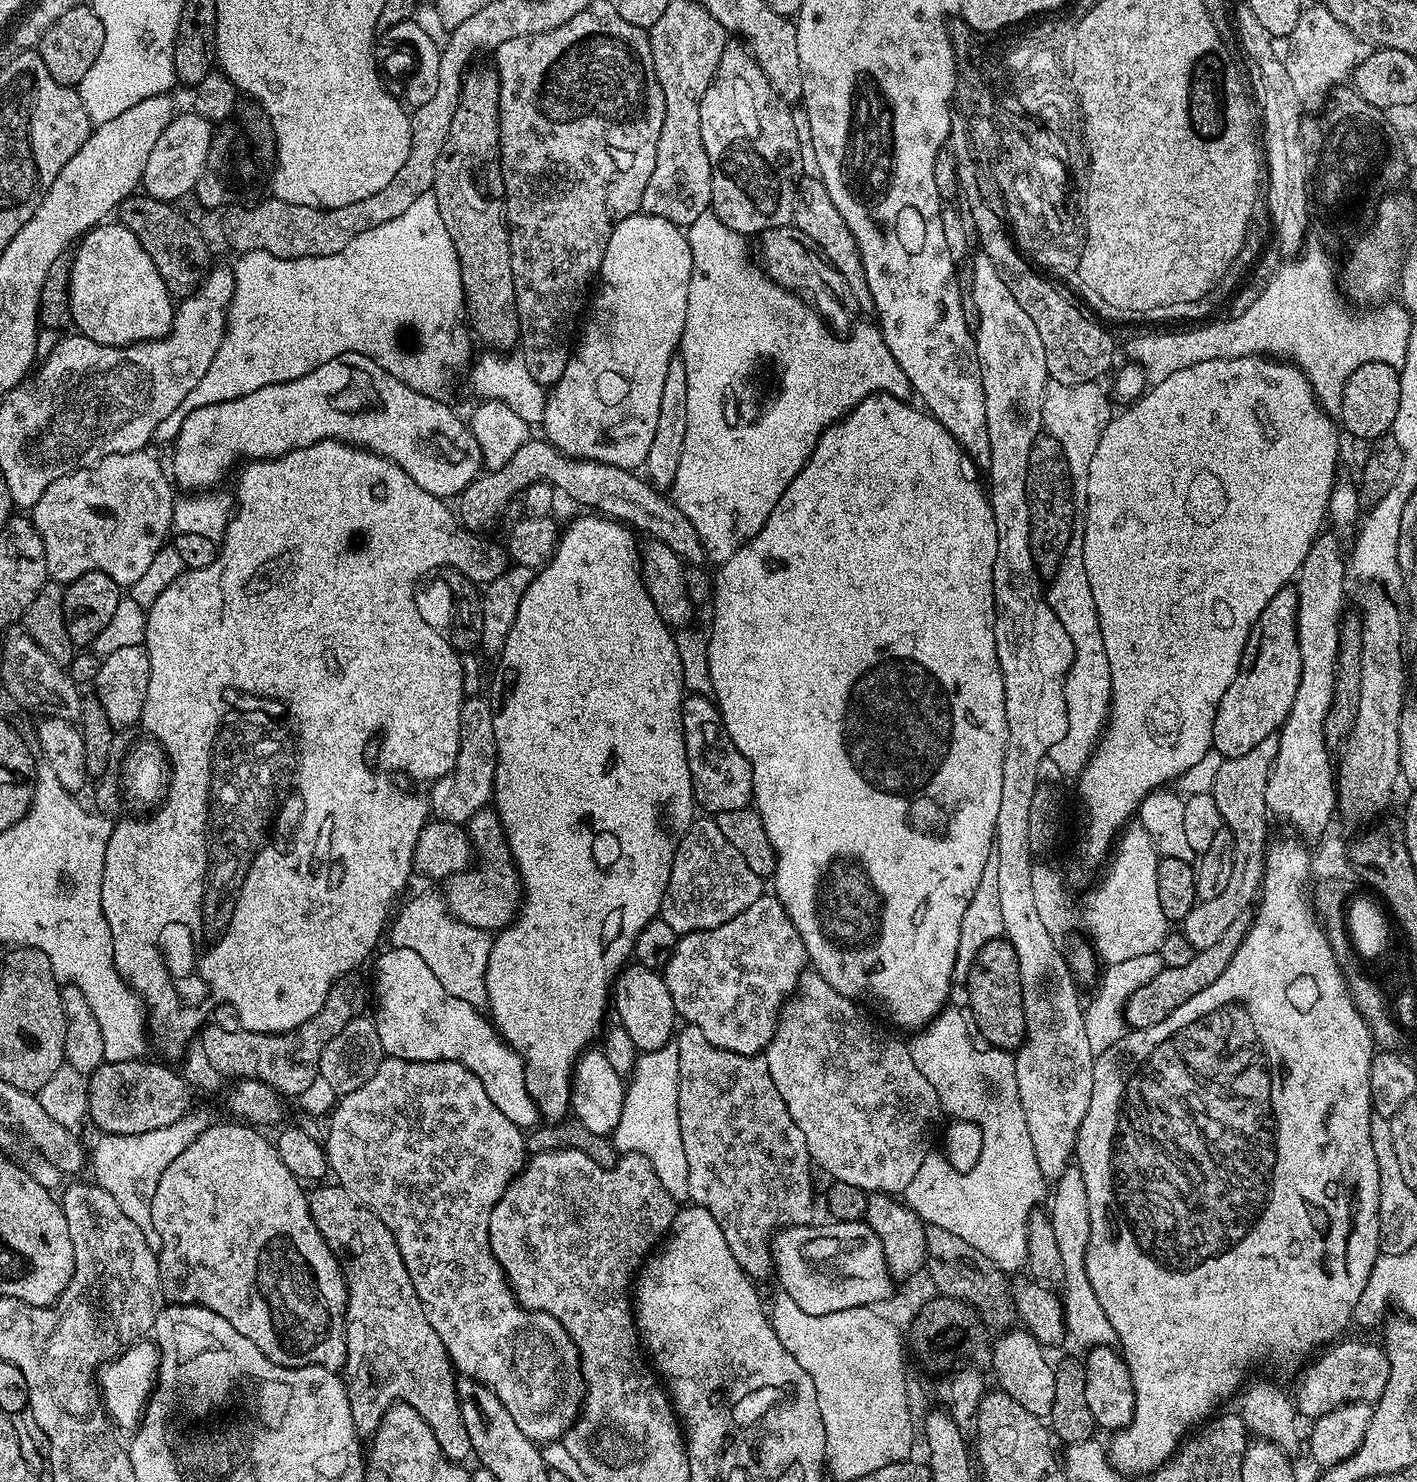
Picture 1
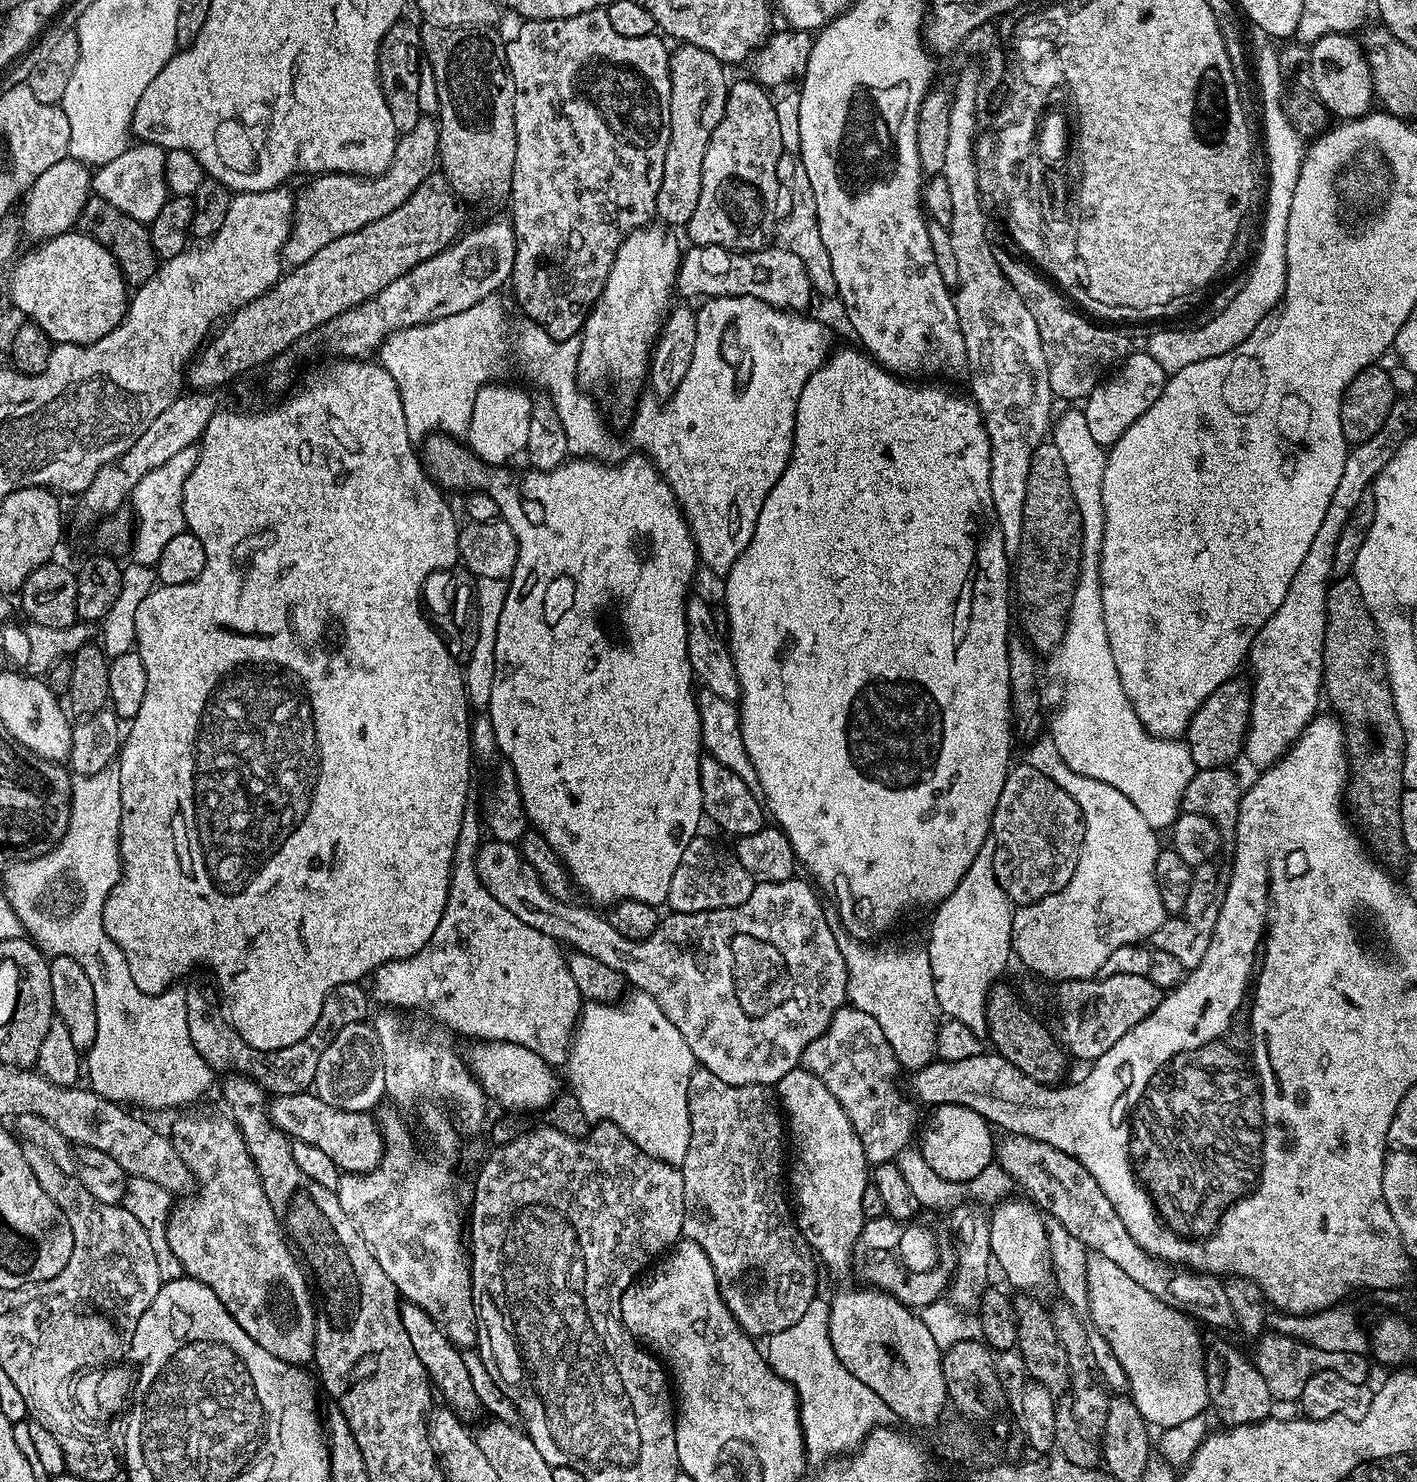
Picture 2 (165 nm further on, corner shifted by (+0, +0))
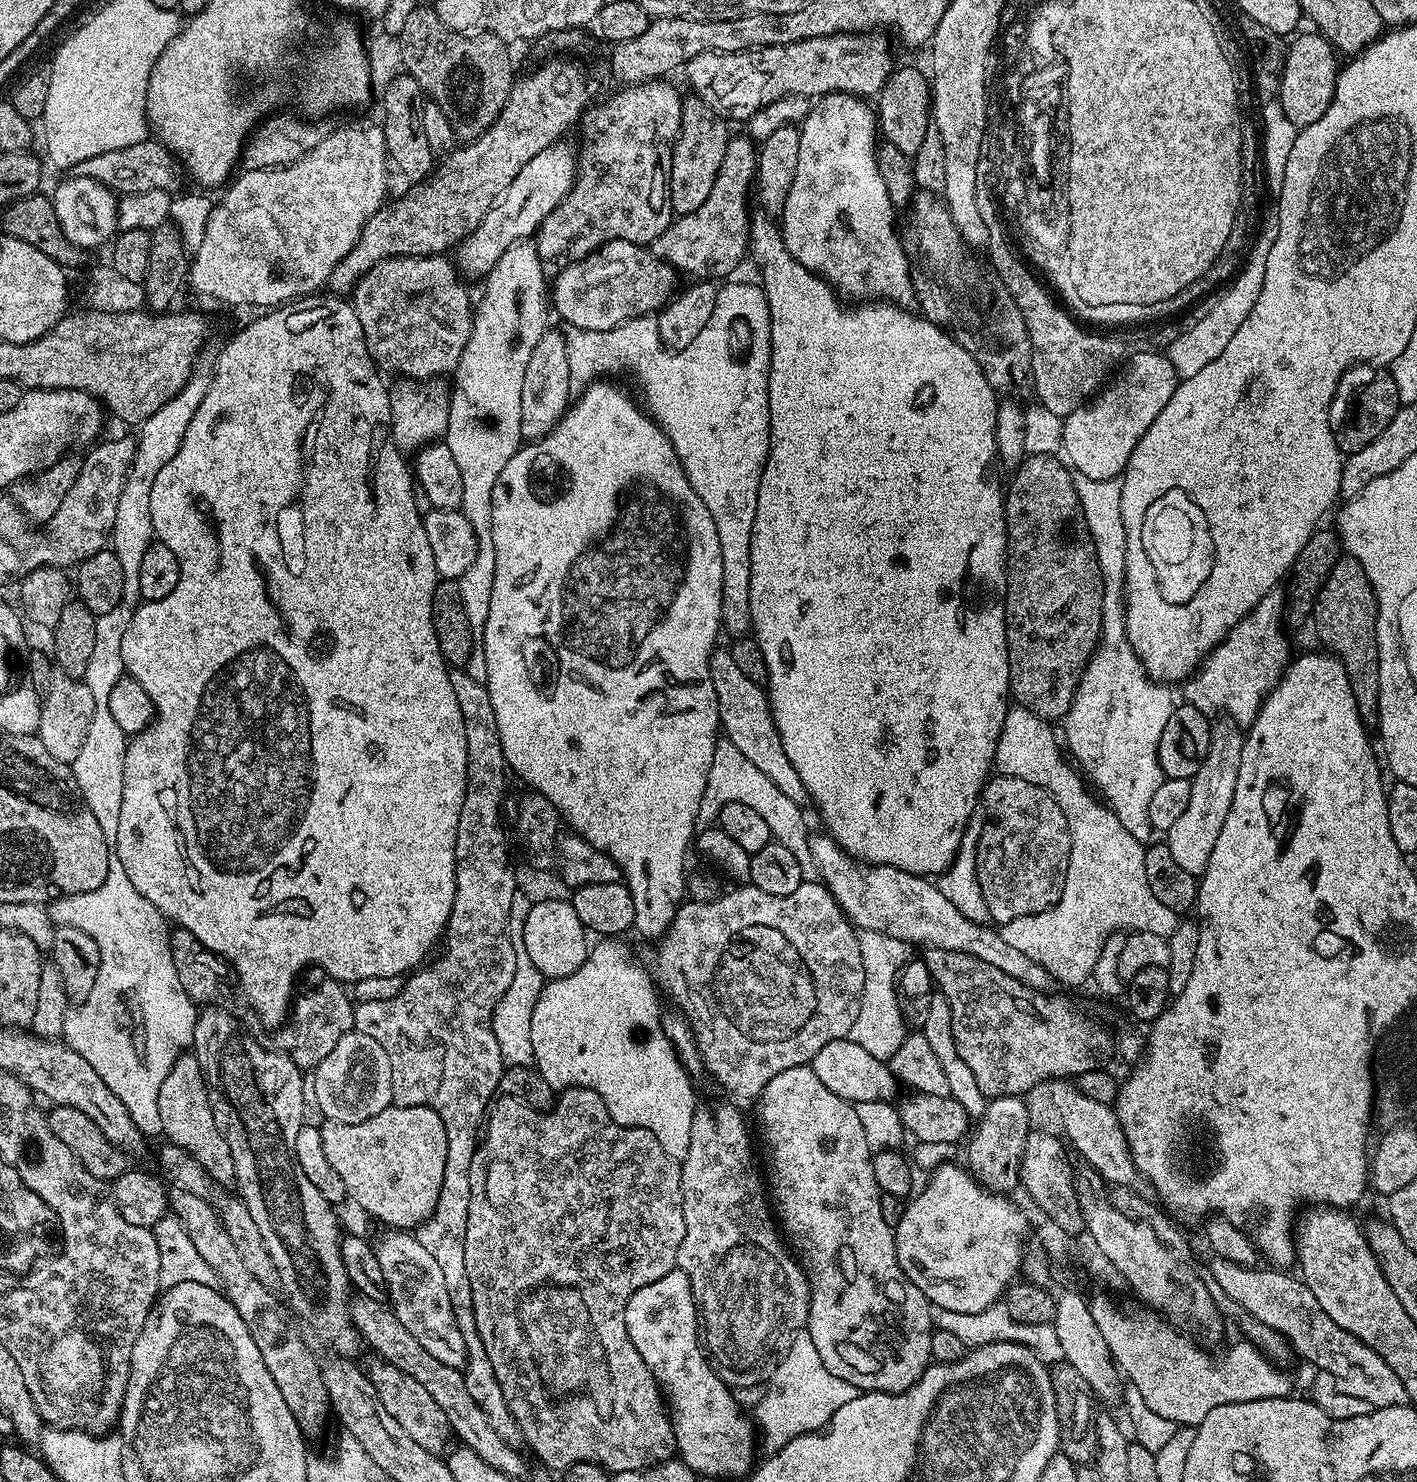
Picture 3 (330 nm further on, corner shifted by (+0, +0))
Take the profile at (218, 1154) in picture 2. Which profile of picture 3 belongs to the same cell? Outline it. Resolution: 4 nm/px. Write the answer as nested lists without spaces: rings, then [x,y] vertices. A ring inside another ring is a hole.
[[[182,1054],[174,1062],[170,1074],[166,1074],[162,1090],[158,1090],[158,1118],[162,1118],[163,1139],[189,1152],[213,1182],[231,1185],[235,1181],[234,1158],[230,1155],[230,1146],[226,1146],[226,1138],[216,1128],[202,1066],[196,1055]]]

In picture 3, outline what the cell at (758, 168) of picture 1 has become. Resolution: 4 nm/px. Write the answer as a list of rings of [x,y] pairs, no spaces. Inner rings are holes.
[[[733,135],[726,146],[726,158],[722,158],[722,166],[718,166],[718,178],[714,178],[714,186],[710,190],[710,195],[706,197],[706,202],[698,206],[685,216],[676,216],[671,226],[652,241],[650,247],[659,260],[666,261],[670,267],[675,268],[677,273],[684,272],[688,278],[696,280],[707,280],[717,278],[716,276],[728,276],[740,264],[740,259],[749,255],[749,235],[748,224],[750,215],[750,205],[748,206],[748,192],[753,191],[756,179],[756,162],[758,159],[758,148],[755,143],[751,144],[744,136]]]

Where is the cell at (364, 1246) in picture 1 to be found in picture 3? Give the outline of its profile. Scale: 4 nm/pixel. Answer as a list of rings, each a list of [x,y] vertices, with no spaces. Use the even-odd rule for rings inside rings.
[[[220,1006],[205,1007],[197,1015],[191,1047],[202,1066],[216,1128],[226,1138],[226,1146],[230,1146],[230,1155],[234,1158],[235,1191],[244,1201],[246,1210],[250,1210],[250,1218],[254,1218],[254,1223],[258,1225],[262,1242],[266,1242],[266,1250],[270,1250],[270,1258],[274,1258],[280,1288],[288,1295],[287,1305],[292,1306],[291,1311],[296,1311],[332,1347],[329,1349],[335,1355],[355,1357],[355,1352],[362,1348],[362,1341],[360,1333],[352,1326],[350,1297],[354,1289],[348,1283],[340,1253],[340,1224],[332,1213],[335,1212],[333,1205],[328,1204],[311,1184],[310,1178],[302,1174],[302,1166],[298,1166],[298,1158],[294,1154],[294,1138],[298,1138],[298,1130],[306,1122],[305,1073],[279,1051],[267,1052],[254,1037],[236,1036],[235,1018],[223,1012]]]

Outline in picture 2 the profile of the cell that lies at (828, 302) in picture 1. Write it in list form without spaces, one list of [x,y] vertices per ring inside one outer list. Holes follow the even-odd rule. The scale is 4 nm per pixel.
[[[701,244],[689,247],[689,249],[689,252],[687,249],[681,255],[680,269],[676,275],[675,291],[679,295],[681,292],[684,296],[700,296],[699,298],[749,296],[775,308],[783,308],[797,314],[808,310],[804,308],[808,308],[812,304],[813,277],[808,275],[802,258],[798,258],[798,254],[790,254],[790,250],[779,246],[765,246],[756,252],[732,252],[722,246],[702,246]]]

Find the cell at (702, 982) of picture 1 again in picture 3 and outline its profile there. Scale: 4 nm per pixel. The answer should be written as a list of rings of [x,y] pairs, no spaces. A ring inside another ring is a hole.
[[[805,882],[798,886],[798,890],[794,890],[794,894],[785,896],[766,894],[766,890],[758,890],[751,886],[733,888],[733,892],[725,891],[717,900],[711,900],[705,904],[685,902],[680,905],[674,922],[670,922],[668,931],[659,937],[657,944],[660,945],[656,948],[654,980],[662,989],[663,995],[665,997],[668,995],[676,1003],[673,1005],[687,1018],[707,1075],[712,1075],[730,1095],[737,1096],[732,1098],[737,1101],[752,1102],[759,1097],[760,1091],[766,1086],[766,1082],[770,1082],[770,1078],[777,1077],[791,1067],[811,1065],[814,1054],[818,1054],[818,1050],[822,1050],[826,1042],[851,1037],[852,1027],[854,1021],[858,1019],[858,1010],[862,1002],[862,986],[866,982],[866,970],[862,966],[862,950],[857,929],[823,884]]]

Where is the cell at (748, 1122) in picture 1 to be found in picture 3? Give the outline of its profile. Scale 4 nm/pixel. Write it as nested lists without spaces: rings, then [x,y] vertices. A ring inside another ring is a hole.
[[[720,1104],[713,1112],[704,1108],[704,1106],[700,1106],[697,1107],[694,1114],[694,1122],[690,1126],[690,1150],[686,1150],[686,1158],[680,1166],[682,1210],[686,1222],[686,1234],[682,1238],[682,1246],[678,1246],[676,1267],[682,1269],[686,1278],[690,1278],[690,1290],[696,1303],[696,1314],[700,1317],[702,1343],[707,1355],[714,1361],[715,1367],[725,1384],[733,1390],[739,1390],[739,1388],[752,1388],[755,1384],[757,1386],[767,1384],[768,1379],[774,1374],[774,1370],[778,1370],[778,1362],[782,1362],[786,1350],[790,1350],[796,1335],[805,1331],[808,1323],[808,1294],[810,1289],[808,1280],[804,1277],[804,1269],[800,1267],[795,1255],[786,1247],[785,1241],[778,1231],[778,1224],[774,1219],[769,1197],[766,1195],[766,1184],[762,1179],[761,1169],[760,1172],[756,1169],[756,1156],[752,1153],[752,1140],[748,1137],[748,1124],[744,1121],[743,1114],[735,1108],[737,1105],[732,1104]]]

